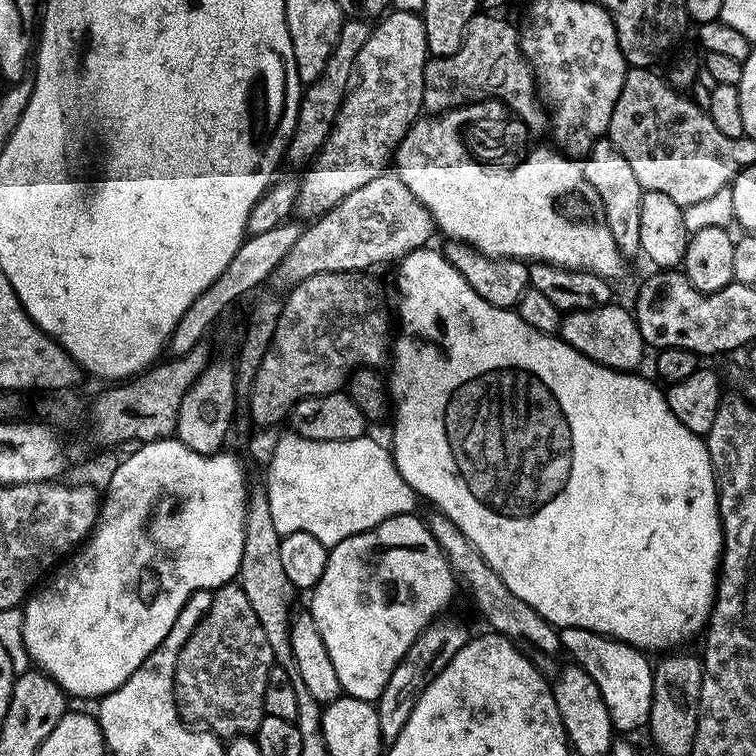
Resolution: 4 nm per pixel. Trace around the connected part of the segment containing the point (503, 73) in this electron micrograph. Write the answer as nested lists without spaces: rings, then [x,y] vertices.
[[[477,14],[468,24],[462,46],[453,56],[437,56],[429,59],[424,68],[424,107],[428,114],[448,112],[452,108],[463,108],[481,100],[500,100],[508,111],[515,114],[528,128],[540,128],[549,123],[550,116],[538,95],[538,84],[532,75],[532,68],[520,49],[520,34],[517,25],[499,20],[496,14]]]

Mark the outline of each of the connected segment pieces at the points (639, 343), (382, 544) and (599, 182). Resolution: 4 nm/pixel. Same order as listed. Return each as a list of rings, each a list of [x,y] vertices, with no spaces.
[[[619,303],[603,304],[600,308],[587,308],[577,312],[569,312],[561,319],[561,340],[564,340],[574,350],[578,350],[586,358],[598,362],[616,372],[632,372],[644,360],[646,345],[642,334],[636,325],[635,315],[624,308],[619,308]]]
[[[416,514],[395,516],[358,536],[351,536],[338,542],[328,553],[326,570],[322,570],[322,578],[310,592],[310,596],[312,596],[310,611],[318,626],[318,634],[322,634],[322,642],[326,642],[326,650],[330,653],[330,662],[334,662],[334,670],[338,673],[340,687],[347,695],[354,696],[359,700],[375,702],[380,699],[382,690],[386,690],[386,682],[390,682],[390,674],[395,664],[404,657],[406,650],[410,650],[410,646],[414,646],[414,642],[422,635],[424,629],[443,613],[440,611],[451,602],[452,595],[455,594],[456,588],[458,589],[458,577],[452,571],[450,562],[442,554],[438,542],[434,542],[434,534],[430,534],[427,523],[423,519],[419,520],[418,517],[419,515]]]
[[[608,138],[599,140],[589,150],[587,156],[583,157],[582,163],[586,182],[590,182],[590,186],[598,190],[598,198],[602,198],[602,206],[606,210],[606,222],[610,226],[610,232],[614,234],[614,242],[618,242],[618,250],[626,258],[639,257],[644,192],[634,176],[634,171]]]

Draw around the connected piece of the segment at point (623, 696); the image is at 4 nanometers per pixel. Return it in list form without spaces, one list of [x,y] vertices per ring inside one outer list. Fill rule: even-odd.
[[[562,628],[559,633],[560,647],[567,655],[568,652],[572,655],[571,663],[586,670],[586,674],[590,674],[590,678],[598,682],[598,690],[612,715],[613,729],[620,734],[628,734],[624,732],[632,732],[635,728],[643,729],[648,723],[652,701],[653,661],[640,649],[610,636],[598,634],[594,630]]]

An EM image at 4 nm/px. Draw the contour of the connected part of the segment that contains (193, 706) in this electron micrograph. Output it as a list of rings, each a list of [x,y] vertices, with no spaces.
[[[239,583],[224,584],[212,592],[210,610],[198,622],[194,634],[182,646],[176,663],[176,707],[185,721],[195,722],[211,730],[221,738],[252,736],[266,715],[264,695],[266,678],[274,666],[271,646],[266,640],[265,631],[258,622],[257,614]]]

